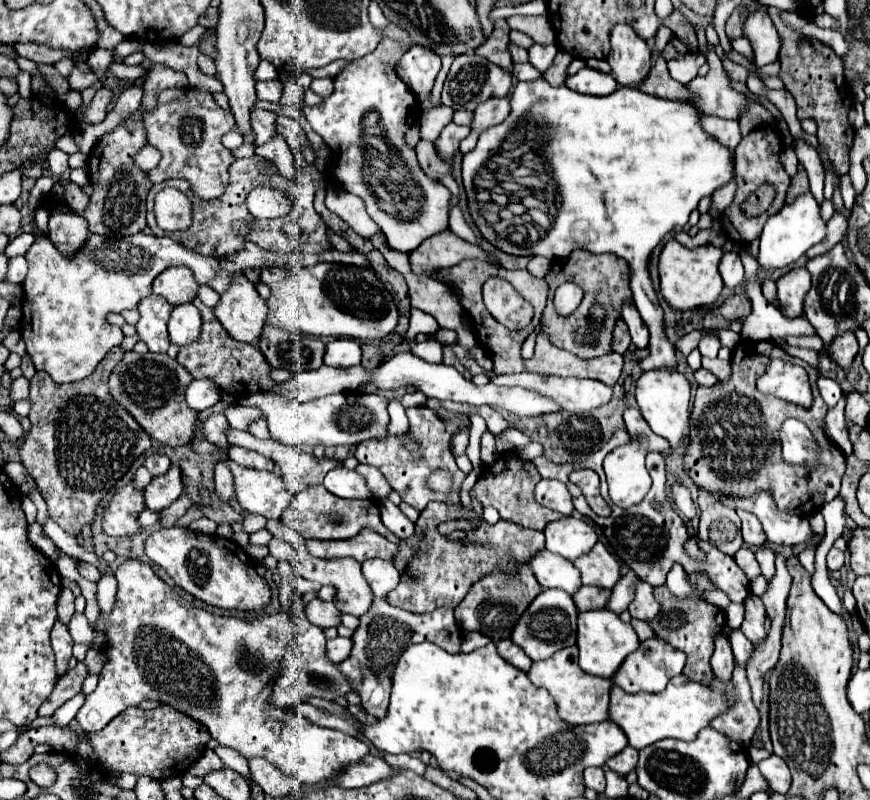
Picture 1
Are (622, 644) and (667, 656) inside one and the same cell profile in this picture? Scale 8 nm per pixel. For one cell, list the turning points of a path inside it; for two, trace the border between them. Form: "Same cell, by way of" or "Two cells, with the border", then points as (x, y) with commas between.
Two cells, with the border (612, 679), (616, 670), (622, 665), (622, 662), (625, 662), (625, 659), (638, 649), (641, 641)

